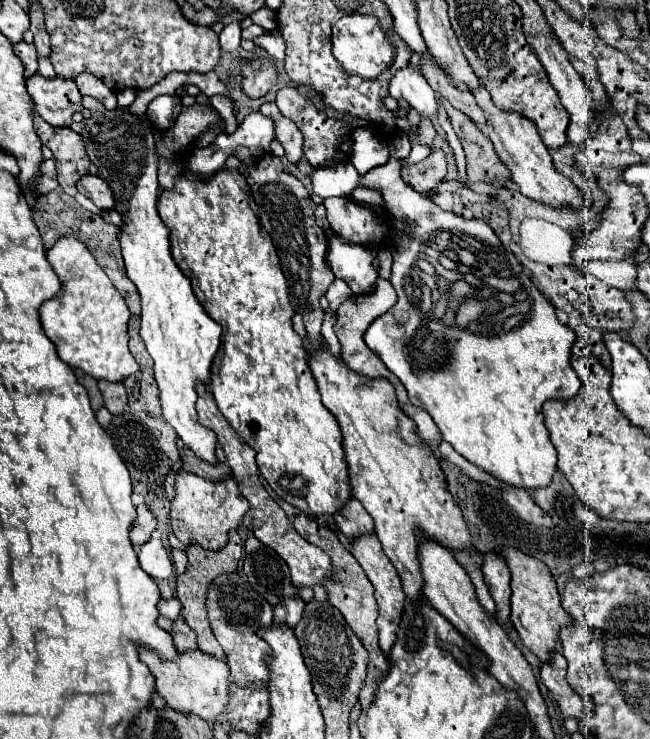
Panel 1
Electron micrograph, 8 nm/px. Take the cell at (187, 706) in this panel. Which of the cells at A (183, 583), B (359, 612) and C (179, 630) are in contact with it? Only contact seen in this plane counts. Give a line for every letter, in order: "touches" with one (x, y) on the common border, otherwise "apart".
A: touches (209, 653)
B: apart
C: touches (187, 649)

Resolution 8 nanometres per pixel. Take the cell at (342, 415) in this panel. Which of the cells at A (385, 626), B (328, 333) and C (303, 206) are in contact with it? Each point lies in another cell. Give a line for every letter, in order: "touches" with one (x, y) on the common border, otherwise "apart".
A: touches (390, 561)
B: touches (329, 351)
C: touches (319, 349)

